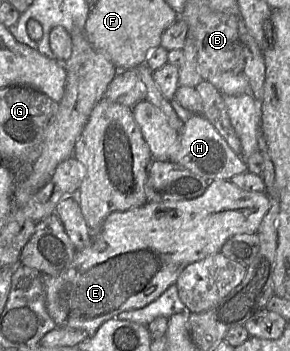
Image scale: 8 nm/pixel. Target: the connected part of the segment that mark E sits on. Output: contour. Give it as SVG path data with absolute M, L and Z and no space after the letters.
M217 179L209 183L202 195L194 199L175 200L164 202L146 202L139 207L134 207L125 211L115 211L110 213L102 225L99 233L91 238L90 244L76 251L71 264L57 276L44 275L45 307L47 313L52 318L56 327L73 328L93 335L96 330L106 321L116 317L124 311L140 309L157 299L169 286L175 284L183 269L191 263L202 260L213 254L220 253L223 244L232 236L242 233L256 233L263 217L268 211L270 198L266 192L248 192L234 185L230 180Z

